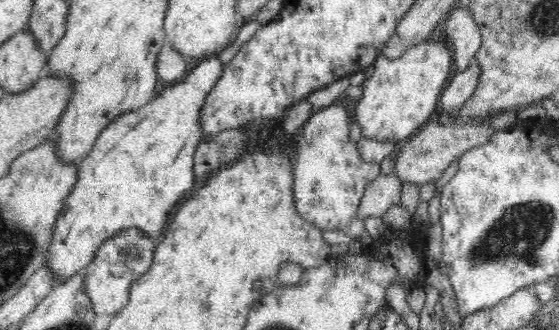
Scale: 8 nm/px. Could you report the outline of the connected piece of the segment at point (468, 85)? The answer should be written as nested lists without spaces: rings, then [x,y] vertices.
[[[476,62],[465,70],[459,71],[447,84],[447,88],[440,94],[440,114],[450,115],[452,110],[457,110],[464,102],[471,98],[480,77],[480,66]]]

